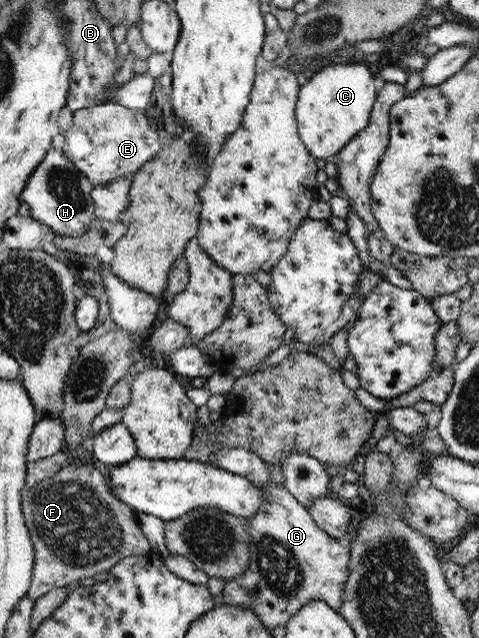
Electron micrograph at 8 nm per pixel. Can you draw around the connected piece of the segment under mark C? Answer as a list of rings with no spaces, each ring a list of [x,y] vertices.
[[[358,61],[349,64],[333,64],[315,72],[308,83],[301,87],[297,100],[296,117],[300,126],[301,139],[305,147],[318,159],[333,160],[359,133],[365,130],[370,117],[370,109],[376,100],[376,79],[374,73],[366,65],[358,65]]]

